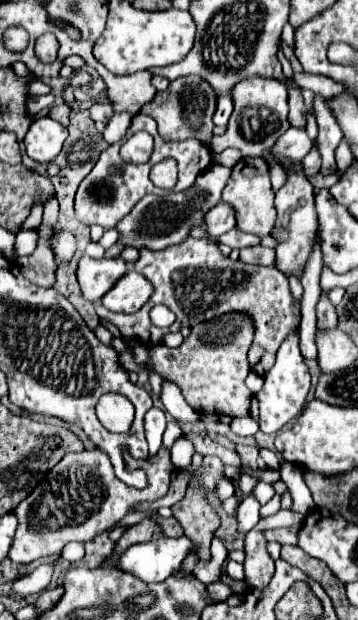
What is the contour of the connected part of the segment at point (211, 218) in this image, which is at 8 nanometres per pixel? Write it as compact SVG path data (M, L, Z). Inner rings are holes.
M219 202L217 206L213 206L207 214L205 214L205 226L207 226L207 232L211 236L221 236L225 234L227 230L235 228L237 220L235 220L235 210L233 206L229 206L227 202Z

